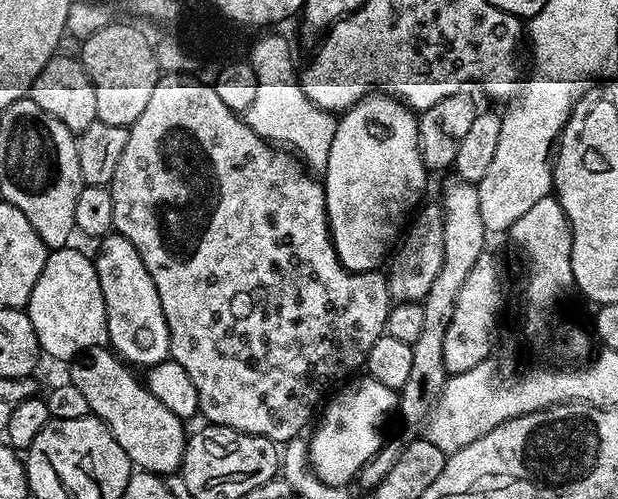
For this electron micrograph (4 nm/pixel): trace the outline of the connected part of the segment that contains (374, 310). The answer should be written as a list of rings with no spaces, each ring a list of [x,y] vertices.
[[[159,77],[144,112],[140,112],[140,117],[128,127],[128,144],[120,156],[116,176],[112,176],[108,187],[112,196],[114,230],[132,240],[132,248],[140,252],[140,260],[144,260],[144,268],[148,276],[152,276],[152,284],[156,284],[170,333],[170,358],[180,364],[180,368],[188,372],[192,384],[196,384],[201,417],[206,417],[207,423],[216,426],[227,426],[245,434],[264,436],[273,442],[285,444],[299,437],[306,425],[311,425],[316,411],[327,397],[326,389],[329,386],[337,387],[365,367],[372,344],[376,344],[386,328],[386,318],[392,309],[390,289],[385,273],[378,270],[347,270],[336,256],[336,248],[330,239],[330,221],[326,215],[325,185],[319,179],[317,182],[314,179],[317,177],[293,153],[271,146],[256,136],[248,123],[220,101],[213,85],[206,83],[205,86],[202,82],[193,82],[186,77]]]

